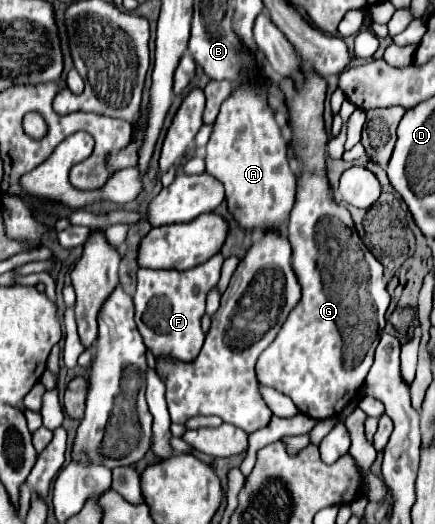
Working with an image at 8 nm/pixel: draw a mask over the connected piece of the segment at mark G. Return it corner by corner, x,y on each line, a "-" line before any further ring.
302,62
304,76
300,88
292,78
280,80
280,90
284,92
284,102
288,110
288,126
292,128
290,150
298,162
296,174
296,202
288,220
288,240
292,246
292,268
302,286
302,298
288,314
274,342
260,354
256,362
256,376
262,384
272,386
274,390
292,398
300,414
306,414
314,420
338,416
348,402
352,402
372,366
374,348
378,346
378,336
384,330
384,314
390,304
386,292
386,282
382,278
382,264
366,250
362,238
354,228
354,222
348,210
332,200
332,188
326,176
326,144
328,134
324,130
324,100
326,100
326,80

